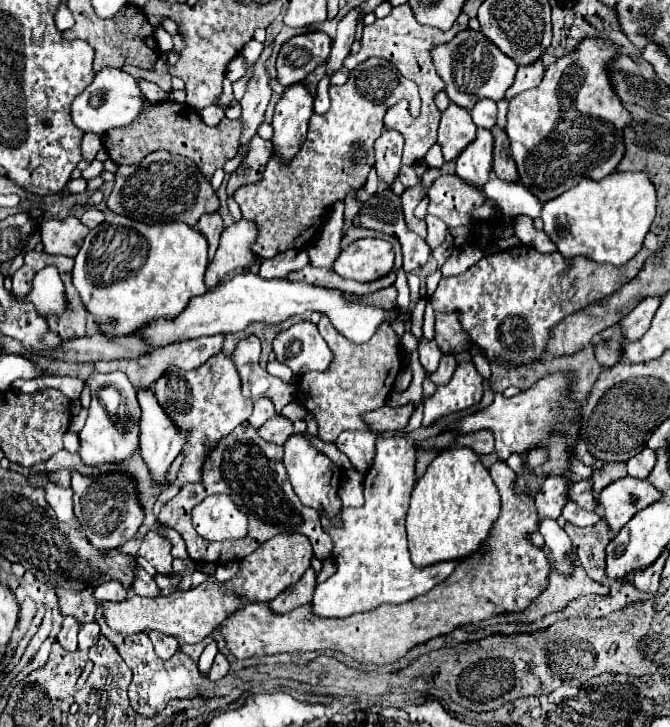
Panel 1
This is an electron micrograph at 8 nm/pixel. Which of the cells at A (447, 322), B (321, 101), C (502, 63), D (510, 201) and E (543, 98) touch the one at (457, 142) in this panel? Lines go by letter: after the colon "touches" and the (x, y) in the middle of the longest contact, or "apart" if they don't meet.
A: apart
B: apart
C: touches (460, 106)
D: apart
E: apart

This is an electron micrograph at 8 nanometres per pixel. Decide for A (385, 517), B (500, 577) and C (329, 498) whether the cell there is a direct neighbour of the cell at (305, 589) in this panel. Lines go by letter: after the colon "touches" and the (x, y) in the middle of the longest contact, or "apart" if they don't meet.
A: touches (314, 591)
B: touches (287, 611)
C: apart

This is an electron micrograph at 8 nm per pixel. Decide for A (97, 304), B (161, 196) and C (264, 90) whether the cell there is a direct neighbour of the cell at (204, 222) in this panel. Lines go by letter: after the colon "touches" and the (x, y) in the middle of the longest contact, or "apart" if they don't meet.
A: touches (206, 241)
B: touches (202, 214)
C: apart

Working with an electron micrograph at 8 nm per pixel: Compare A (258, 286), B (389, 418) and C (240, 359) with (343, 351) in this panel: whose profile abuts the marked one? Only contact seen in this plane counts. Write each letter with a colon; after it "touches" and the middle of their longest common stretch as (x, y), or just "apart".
A: touches (347, 337)
B: touches (367, 413)
C: touches (295, 392)

